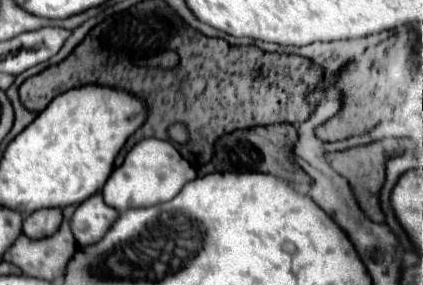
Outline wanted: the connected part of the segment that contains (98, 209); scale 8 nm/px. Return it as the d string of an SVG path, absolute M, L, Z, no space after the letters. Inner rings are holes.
M100 194L82 202L72 216L72 232L78 244L88 246L88 244L98 242L100 236L108 232L108 228L112 226L118 214L120 214L118 210L104 204Z

